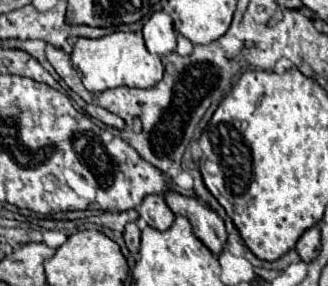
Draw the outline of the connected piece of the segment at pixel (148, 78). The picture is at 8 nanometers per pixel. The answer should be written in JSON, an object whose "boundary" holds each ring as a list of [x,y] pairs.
{"boundary":[[[114,31],[98,39],[78,37],[74,49],[72,49],[72,63],[82,75],[82,83],[90,93],[102,93],[120,85],[126,87],[140,87],[148,89],[154,87],[158,81],[162,81],[164,65],[158,55],[152,55],[146,45],[141,32]]]}

